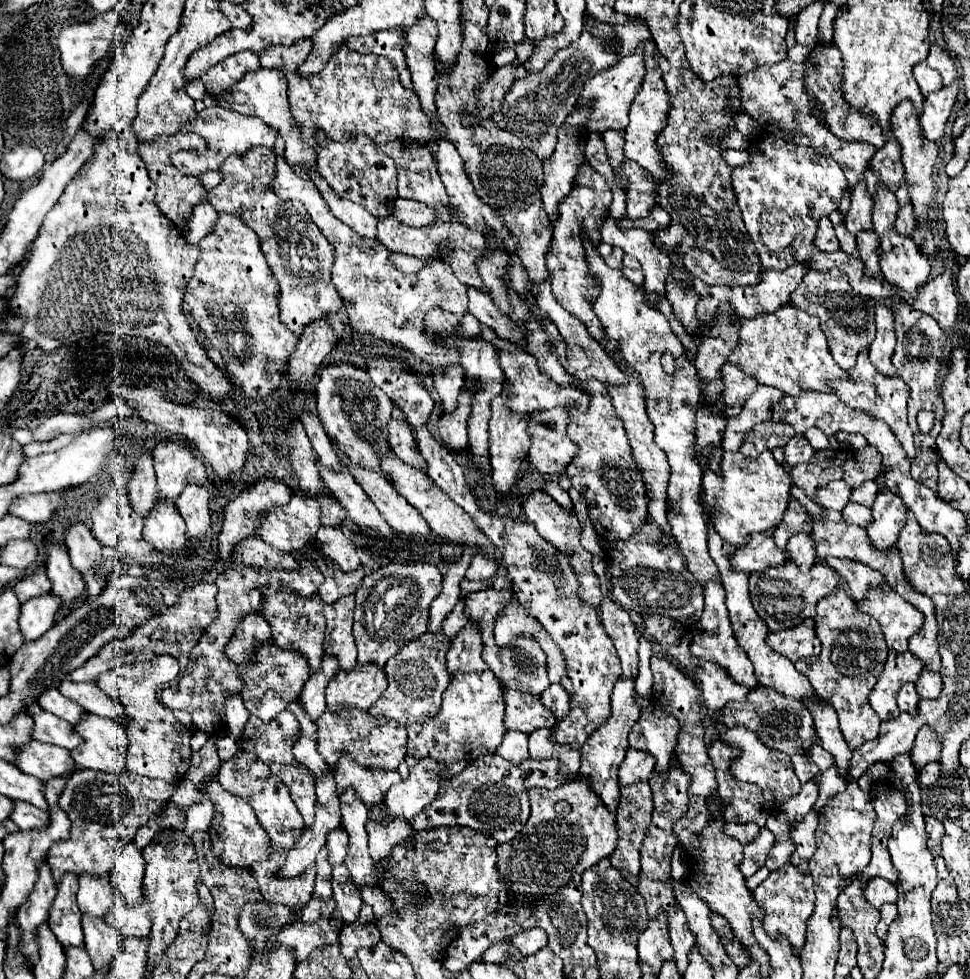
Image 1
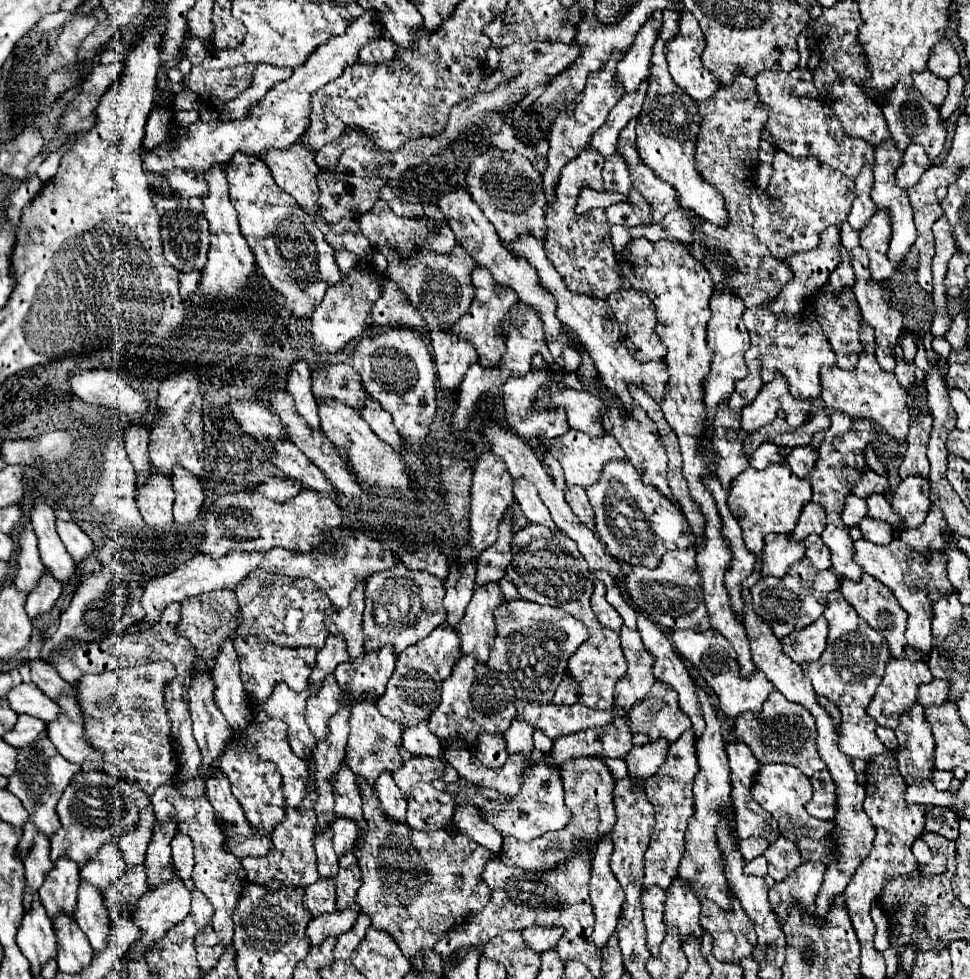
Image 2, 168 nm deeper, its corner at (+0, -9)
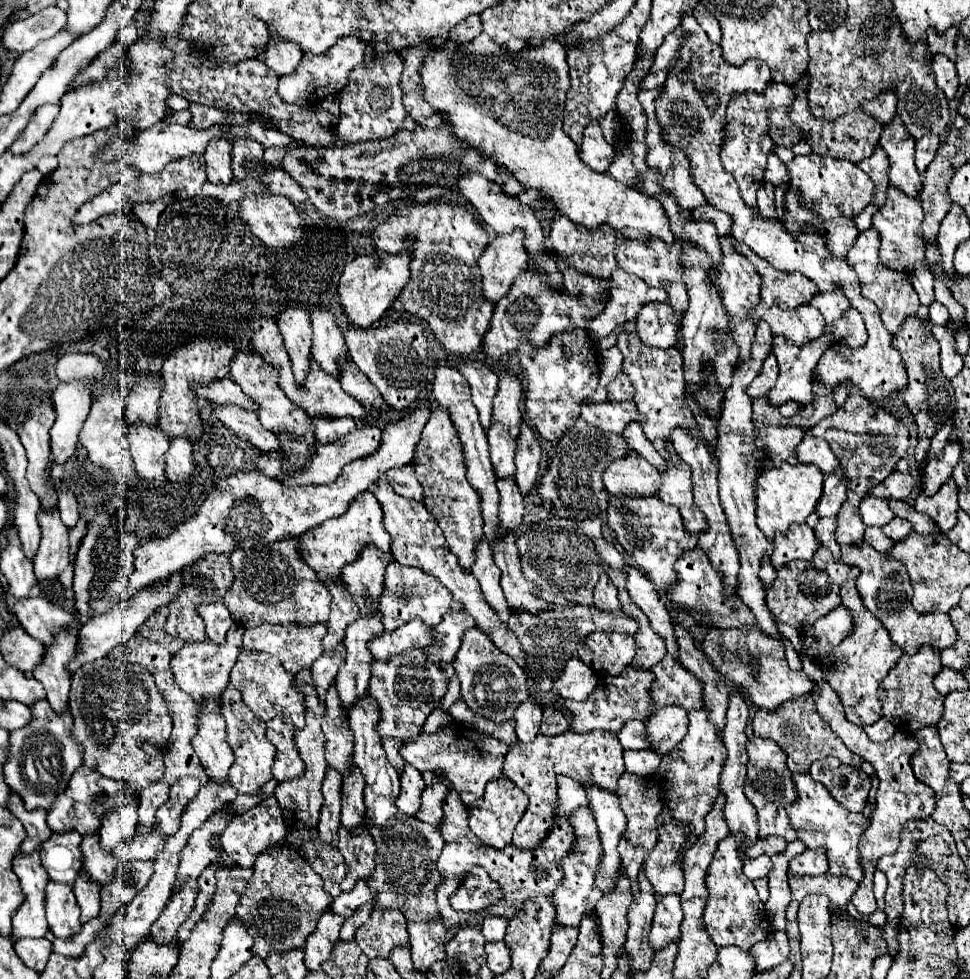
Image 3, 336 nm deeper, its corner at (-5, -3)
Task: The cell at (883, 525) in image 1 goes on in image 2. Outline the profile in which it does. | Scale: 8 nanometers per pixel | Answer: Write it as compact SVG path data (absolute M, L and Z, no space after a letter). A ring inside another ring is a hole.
M908 476L900 482L892 506L896 514L902 514L906 526L920 526L930 510L930 500L928 500L930 484L922 476Z

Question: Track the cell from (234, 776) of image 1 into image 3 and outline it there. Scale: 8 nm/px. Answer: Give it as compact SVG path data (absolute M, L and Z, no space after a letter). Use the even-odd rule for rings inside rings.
M227 688L223 692L223 718L227 722L227 742L233 748L235 762L229 770L229 784L247 796L259 796L259 788L273 780L273 762L275 762L275 746L265 740L265 722L257 718L241 700L241 692L237 688Z

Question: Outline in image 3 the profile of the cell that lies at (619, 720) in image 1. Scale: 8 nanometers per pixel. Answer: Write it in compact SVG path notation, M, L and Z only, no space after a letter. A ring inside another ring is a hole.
M601 562L603 570L607 572L607 576L611 576L611 580L615 582L617 590L619 590L619 604L621 604L621 610L631 616L637 624L639 624L639 632L635 634L635 642L637 642L637 656L635 660L631 662L633 668L653 668L655 664L659 664L659 660L663 660L663 656L667 654L665 652L665 644L661 640L659 634L651 632L651 626L649 626L649 620L647 616L643 616L643 612L639 612L639 608L629 600L629 594L625 590L625 574L619 572L619 570L611 570L609 566L605 566Z

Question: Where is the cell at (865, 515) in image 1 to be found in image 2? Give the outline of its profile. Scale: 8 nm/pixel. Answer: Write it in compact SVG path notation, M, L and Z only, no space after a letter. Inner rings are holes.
M864 518L860 522L860 530L862 530L862 536L874 544L888 544L894 540L894 528L882 520Z

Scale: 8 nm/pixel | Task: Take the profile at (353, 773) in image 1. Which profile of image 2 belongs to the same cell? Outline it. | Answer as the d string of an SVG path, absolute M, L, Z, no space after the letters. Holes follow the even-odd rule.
M364 694L362 700L354 700L352 702L352 718L350 718L350 738L348 738L348 746L346 746L346 766L350 766L350 770L362 778L370 778L370 782L374 782L382 770L398 770L402 766L402 756L400 756L400 744L402 744L402 732L404 726L400 722L388 720L384 718L378 708L376 708L376 700L370 694Z

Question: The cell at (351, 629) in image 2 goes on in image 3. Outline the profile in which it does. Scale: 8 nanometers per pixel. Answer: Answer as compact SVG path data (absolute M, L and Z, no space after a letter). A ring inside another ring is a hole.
M365 548L359 560L343 566L341 582L355 600L361 616L371 616L371 612L375 612L383 590L383 570L391 560L391 554L377 548ZM367 598L371 598L371 604L367 604Z

